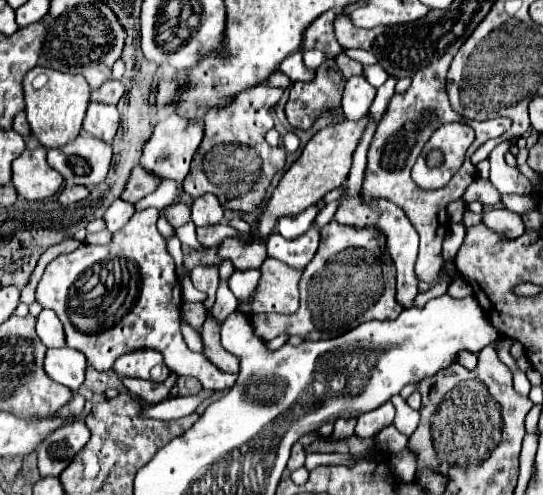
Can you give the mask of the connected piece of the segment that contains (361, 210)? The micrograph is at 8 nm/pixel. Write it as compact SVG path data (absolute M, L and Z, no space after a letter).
M342 195L342 201L344 203L336 211L336 217L334 217L338 223L348 225L348 227L378 227L382 235L386 237L386 249L396 265L396 299L404 309L410 309L414 303L414 297L418 295L418 277L414 273L414 261L418 255L418 233L414 231L412 223L408 221L408 217L404 215L400 207L384 199L362 203L360 197L346 199L346 195Z

